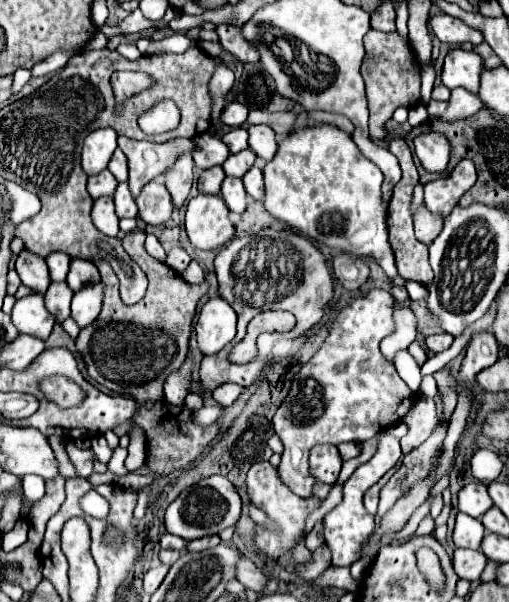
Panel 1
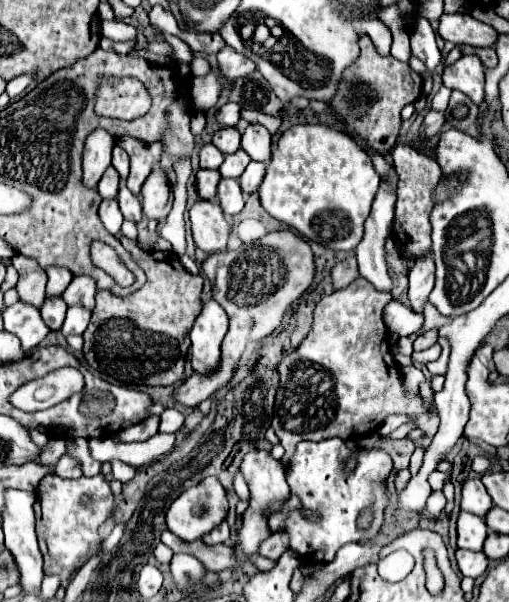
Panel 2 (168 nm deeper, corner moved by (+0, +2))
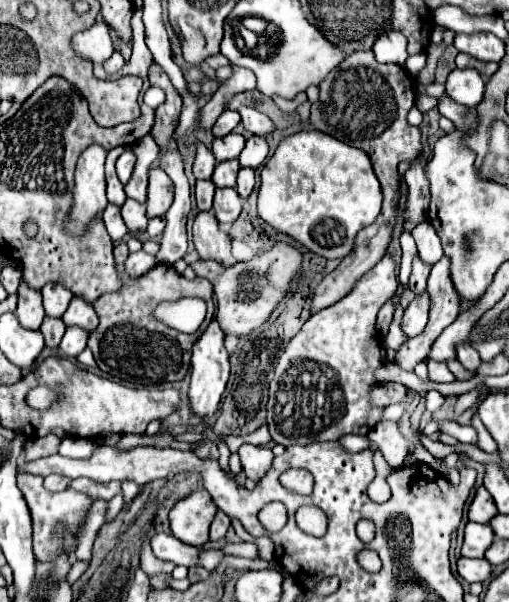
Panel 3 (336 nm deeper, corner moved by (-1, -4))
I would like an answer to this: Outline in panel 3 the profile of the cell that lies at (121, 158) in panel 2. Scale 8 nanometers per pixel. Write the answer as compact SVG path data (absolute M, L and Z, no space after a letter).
M127 150L125 154L119 156L119 160L117 160L117 176L119 176L119 180L121 180L123 184L127 184L127 180L131 178L133 168L135 168L135 160L137 160L137 158L133 156L131 150Z

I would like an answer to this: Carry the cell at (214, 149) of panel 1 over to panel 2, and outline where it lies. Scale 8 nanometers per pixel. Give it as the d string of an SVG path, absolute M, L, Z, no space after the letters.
M204 144L200 150L200 168L218 168L224 160L224 154L214 144Z

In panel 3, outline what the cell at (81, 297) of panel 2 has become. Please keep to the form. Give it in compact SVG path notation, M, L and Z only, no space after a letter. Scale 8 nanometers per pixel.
M73 298L67 312L63 314L63 322L67 326L77 326L77 328L83 328L85 332L93 332L99 324L99 318L93 310L91 304L87 304L83 298Z

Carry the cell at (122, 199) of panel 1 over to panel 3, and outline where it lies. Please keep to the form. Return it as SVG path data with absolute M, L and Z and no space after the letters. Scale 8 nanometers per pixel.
M127 198L125 204L121 206L121 214L123 214L123 220L129 228L131 234L137 234L137 232L143 232L147 228L147 216L145 216L145 204L137 202L137 200L131 200Z

